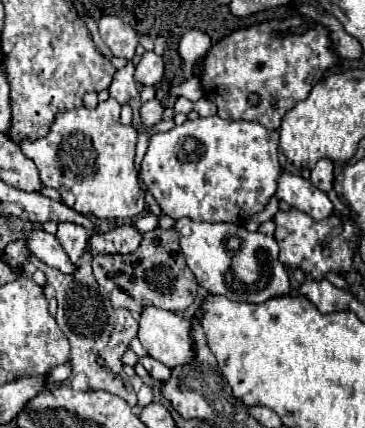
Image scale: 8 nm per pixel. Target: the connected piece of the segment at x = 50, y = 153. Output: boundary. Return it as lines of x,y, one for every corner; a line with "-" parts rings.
110,97
108,101
98,103
94,109
80,105
74,109
58,111
48,135
44,135
32,143
22,141
20,149
28,159
32,159
36,163
42,183
46,187
54,187
60,193
60,201
64,205
68,205
70,209
74,209
86,217
128,219
128,217
138,217
146,209
146,189
134,167
136,139
138,139
136,129
132,125
120,123
120,103

